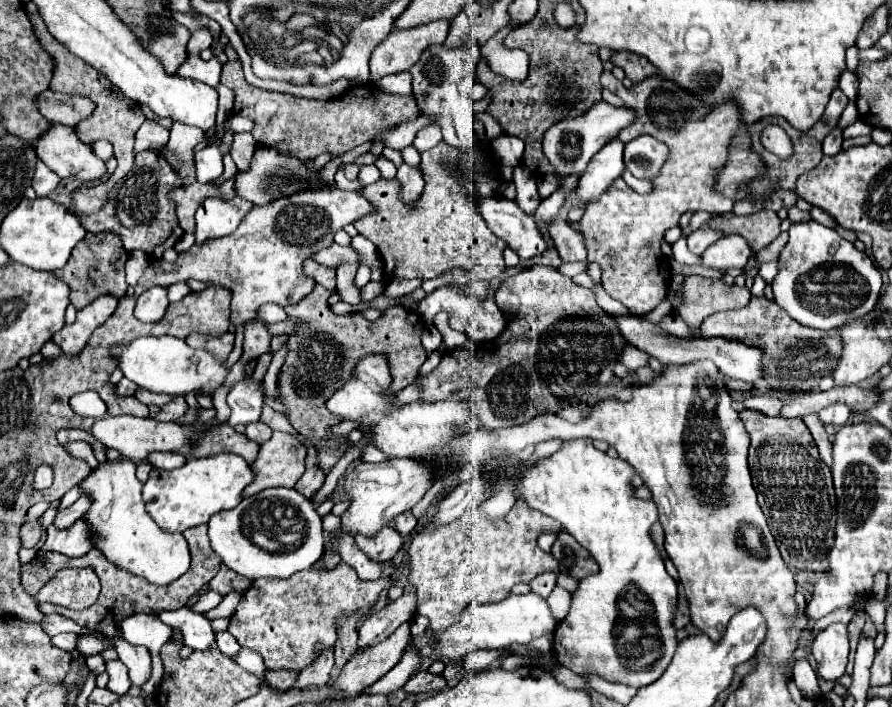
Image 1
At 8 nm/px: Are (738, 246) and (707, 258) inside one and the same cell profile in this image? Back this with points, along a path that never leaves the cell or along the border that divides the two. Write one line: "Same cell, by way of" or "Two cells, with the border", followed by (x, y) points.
Same cell, by way of (722, 248)

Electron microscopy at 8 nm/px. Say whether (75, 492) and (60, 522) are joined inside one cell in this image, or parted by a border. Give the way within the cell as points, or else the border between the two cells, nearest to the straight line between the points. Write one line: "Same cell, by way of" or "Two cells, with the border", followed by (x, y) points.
Two cells, with the border (59, 511), (73, 505), (83, 494)

